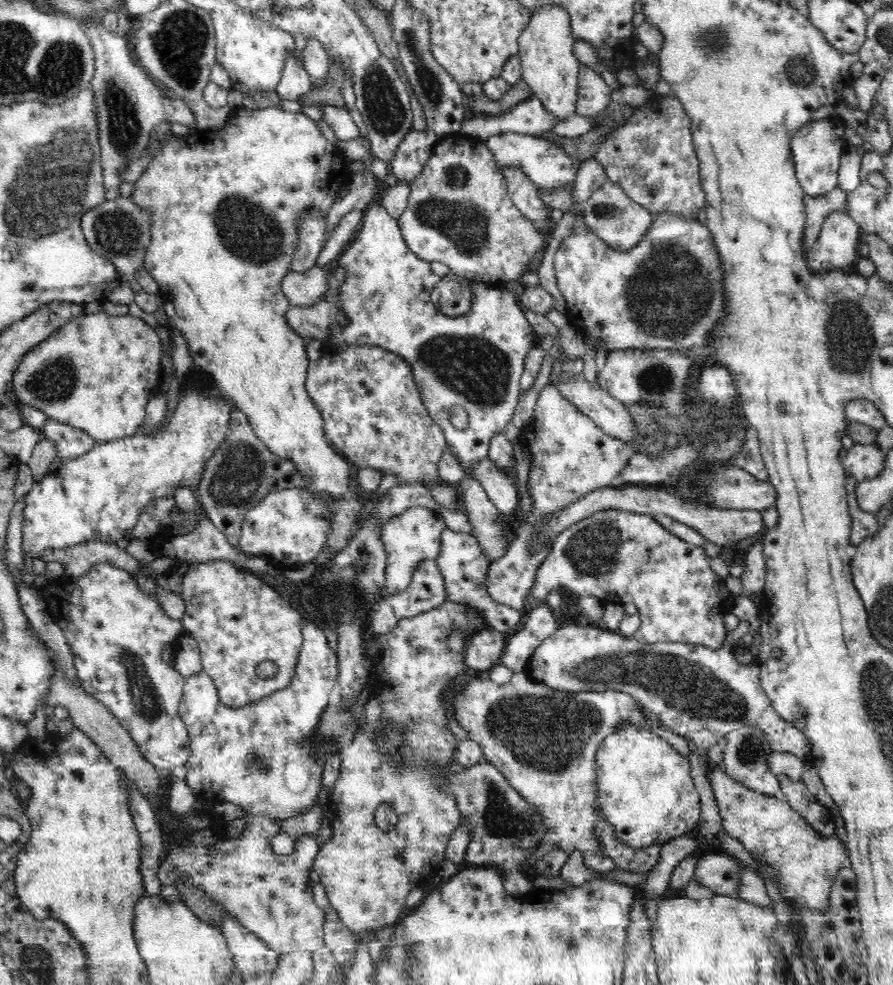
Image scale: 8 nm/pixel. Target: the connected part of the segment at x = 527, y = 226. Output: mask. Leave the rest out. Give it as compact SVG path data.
M461 132L440 136L439 142L434 146L433 152L427 164L424 166L424 171L410 185L411 190L408 198L408 206L406 206L406 210L402 212L402 216L398 220L406 245L410 248L411 252L418 255L418 258L424 259L429 263L434 262L434 260L442 262L446 266L449 266L450 272L460 275L460 277L466 280L487 283L488 285L504 286L509 280L521 281L525 279L528 274L527 266L529 262L536 256L537 252L542 252L547 247L546 234L542 234L541 228L526 219L518 208L516 208L516 205L511 201L510 195L508 194L507 185L508 183L506 183L503 168L495 162L494 153L488 149L484 141L480 139L476 140L474 137L467 137Z

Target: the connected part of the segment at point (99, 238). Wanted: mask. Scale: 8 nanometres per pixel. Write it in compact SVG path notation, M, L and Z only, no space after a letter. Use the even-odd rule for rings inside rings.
M132 197L105 199L102 204L88 210L82 216L82 231L87 244L105 260L112 261L122 280L133 278L138 270L144 269L146 250L152 241L152 211L136 205Z

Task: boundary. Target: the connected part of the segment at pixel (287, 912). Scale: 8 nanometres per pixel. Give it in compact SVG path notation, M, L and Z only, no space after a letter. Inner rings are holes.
M314 623L304 624L302 631L303 646L300 650L298 661L296 663L296 674L290 682L290 686L282 690L276 690L274 694L254 702L254 704L248 704L246 706L241 706L240 708L230 707L224 705L220 702L220 697L218 697L218 689L212 680L212 677L202 670L198 674L193 674L192 676L185 677L185 683L183 686L182 698L179 704L179 714L186 726L189 736L189 757L185 767L187 768L187 775L185 776L186 784L198 795L204 794L208 791L211 793L214 798L218 798L221 802L232 802L236 806L240 806L243 810L243 819L245 820L246 826L244 832L236 838L221 838L217 837L212 844L209 846L206 854L202 852L202 846L200 850L197 847L194 847L193 844L190 846L178 846L170 850L170 854L164 859L162 859L162 864L158 870L158 878L164 886L174 885L175 882L180 877L186 877L190 881L194 882L194 885L200 887L200 889L206 892L207 896L212 898L214 902L220 904L221 909L226 909L226 913L230 913L232 917L236 917L240 921L240 925L250 929L255 935L258 935L258 938L262 939L272 950L278 951L279 953L294 952L296 950L300 951L310 951L314 953L315 950L325 946L325 932L324 932L324 923L325 923L325 912L324 909L320 909L320 906L316 905L314 901L313 888L308 885L308 880L310 880L310 874L313 871L313 865L316 859L316 856L319 854L321 840L317 837L314 837L310 834L299 835L294 838L295 846L292 854L288 856L278 856L275 852L272 851L272 838L276 834L280 833L280 820L286 820L286 818L292 818L292 816L300 816L300 814L305 814L308 812L308 808L314 805L314 802L318 800L318 792L320 792L320 786L322 786L322 772L323 766L318 763L318 757L314 755L312 751L312 741L308 739L310 736L315 736L316 730L320 725L320 718L324 713L324 708L328 706L328 696L334 688L334 682L336 682L336 677L339 676L339 665L338 665L338 656L335 654L328 645L328 640L324 635L323 628Z

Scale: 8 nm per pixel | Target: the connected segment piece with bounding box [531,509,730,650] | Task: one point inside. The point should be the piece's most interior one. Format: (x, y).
(618, 556)

